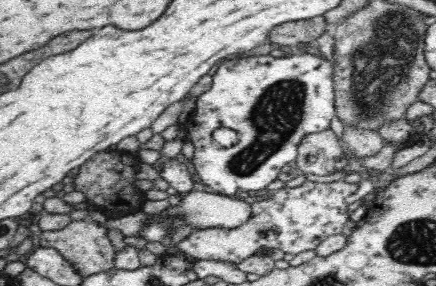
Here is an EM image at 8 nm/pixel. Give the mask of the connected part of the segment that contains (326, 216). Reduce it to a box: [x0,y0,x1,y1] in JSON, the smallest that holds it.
[172,180,373,264]

